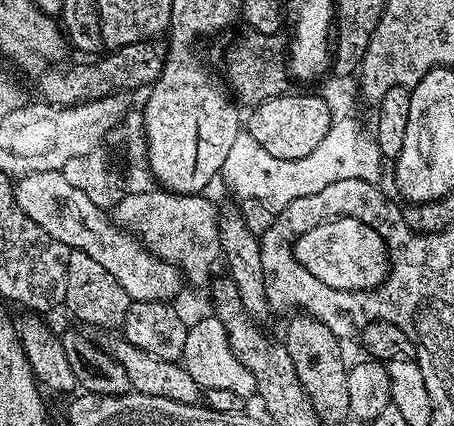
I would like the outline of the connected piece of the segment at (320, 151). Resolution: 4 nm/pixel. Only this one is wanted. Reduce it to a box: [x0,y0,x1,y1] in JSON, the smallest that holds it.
[220,118,382,213]

